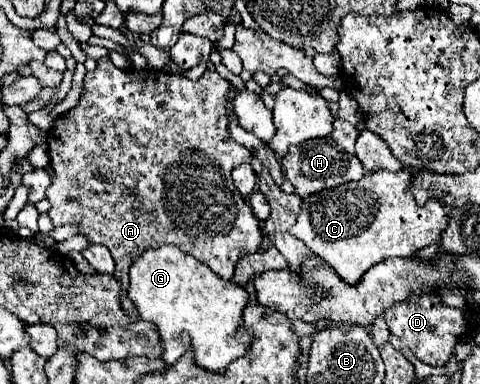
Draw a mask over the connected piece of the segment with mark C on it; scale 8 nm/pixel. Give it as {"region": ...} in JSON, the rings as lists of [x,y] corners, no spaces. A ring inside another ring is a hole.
{"region":[[[408,169],[394,173],[376,171],[360,181],[304,197],[300,215],[290,227],[290,233],[302,239],[344,283],[356,285],[362,275],[380,261],[412,257],[426,245],[440,245],[440,233],[448,225],[444,203],[428,201],[424,207],[418,207],[408,193],[410,181],[412,173]]]}

